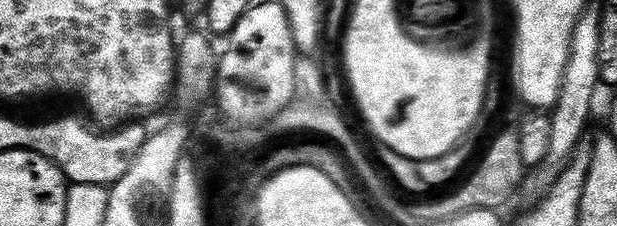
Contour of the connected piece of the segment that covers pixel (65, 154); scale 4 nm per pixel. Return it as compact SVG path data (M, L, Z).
M58 118L28 129L24 142L33 151L55 161L71 183L108 186L128 170L135 154L147 138L147 129L144 130L140 124L143 123L132 122L113 131L116 133L104 136L92 132L74 118Z

